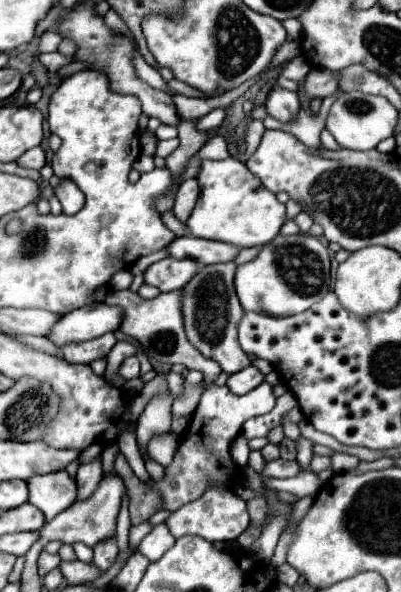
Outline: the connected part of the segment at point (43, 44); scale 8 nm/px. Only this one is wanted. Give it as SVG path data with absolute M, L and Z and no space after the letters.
M49 30L49 32L45 32L45 34L41 36L41 40L39 40L39 50L41 50L41 52L55 52L55 50L59 48L59 42L61 42L61 40L63 40L63 38L61 38L59 32Z

